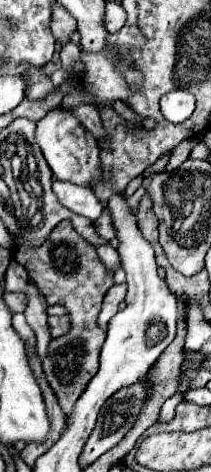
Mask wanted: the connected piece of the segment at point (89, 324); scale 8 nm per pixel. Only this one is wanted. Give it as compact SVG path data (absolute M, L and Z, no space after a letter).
M62 221L52 231L50 239L42 247L38 247L38 249L26 249L26 247L20 245L18 251L16 251L16 259L28 269L32 281L44 293L48 305L62 305L68 311L68 317L70 317L70 329L68 329L68 333L62 335L62 337L52 339L50 347L48 347L48 353L42 359L46 381L52 387L52 391L54 391L54 395L56 395L62 411L68 415L72 411L74 403L76 403L76 397L82 395L86 383L98 371L98 355L100 355L100 349L102 349L102 343L104 343L104 337L106 337L106 333L98 327L98 313L100 313L100 305L102 305L102 299L104 299L106 291L114 285L114 273L110 269L106 269L106 265L98 259L96 247L90 245L86 239L82 239L74 231L74 227L72 227L70 221Z

